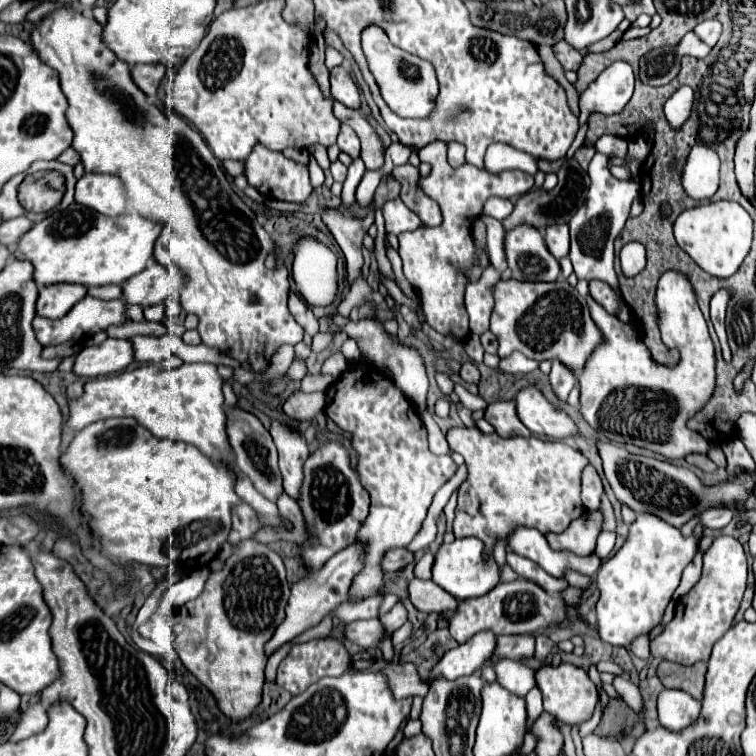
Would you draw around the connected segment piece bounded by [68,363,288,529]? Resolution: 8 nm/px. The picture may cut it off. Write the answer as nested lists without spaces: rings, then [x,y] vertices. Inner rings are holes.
[[[184,363],[174,371],[166,371],[160,365],[142,365],[138,369],[122,371],[112,377],[88,379],[84,383],[84,395],[70,403],[68,427],[72,431],[80,431],[86,425],[100,419],[134,417],[142,427],[146,427],[152,435],[160,439],[192,443],[216,465],[222,465],[234,471],[236,475],[234,491],[246,505],[250,505],[258,513],[260,527],[288,529],[276,503],[262,497],[250,483],[248,475],[244,475],[234,463],[234,453],[226,435],[222,385],[224,385],[224,379],[218,375],[216,365],[212,363]]]

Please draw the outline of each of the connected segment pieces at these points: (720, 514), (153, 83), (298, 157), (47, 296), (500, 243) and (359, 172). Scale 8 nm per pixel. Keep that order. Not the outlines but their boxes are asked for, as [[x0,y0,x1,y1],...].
[[700,505,734,529],[130,63,166,97],[282,149,310,165],[36,283,86,319],[482,217,508,271],[342,157,366,209]]

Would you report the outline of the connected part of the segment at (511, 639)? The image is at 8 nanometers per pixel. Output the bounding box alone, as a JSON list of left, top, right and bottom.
[498,635,534,661]

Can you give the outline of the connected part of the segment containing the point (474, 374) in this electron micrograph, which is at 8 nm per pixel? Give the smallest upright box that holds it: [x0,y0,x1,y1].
[460,363,480,383]

